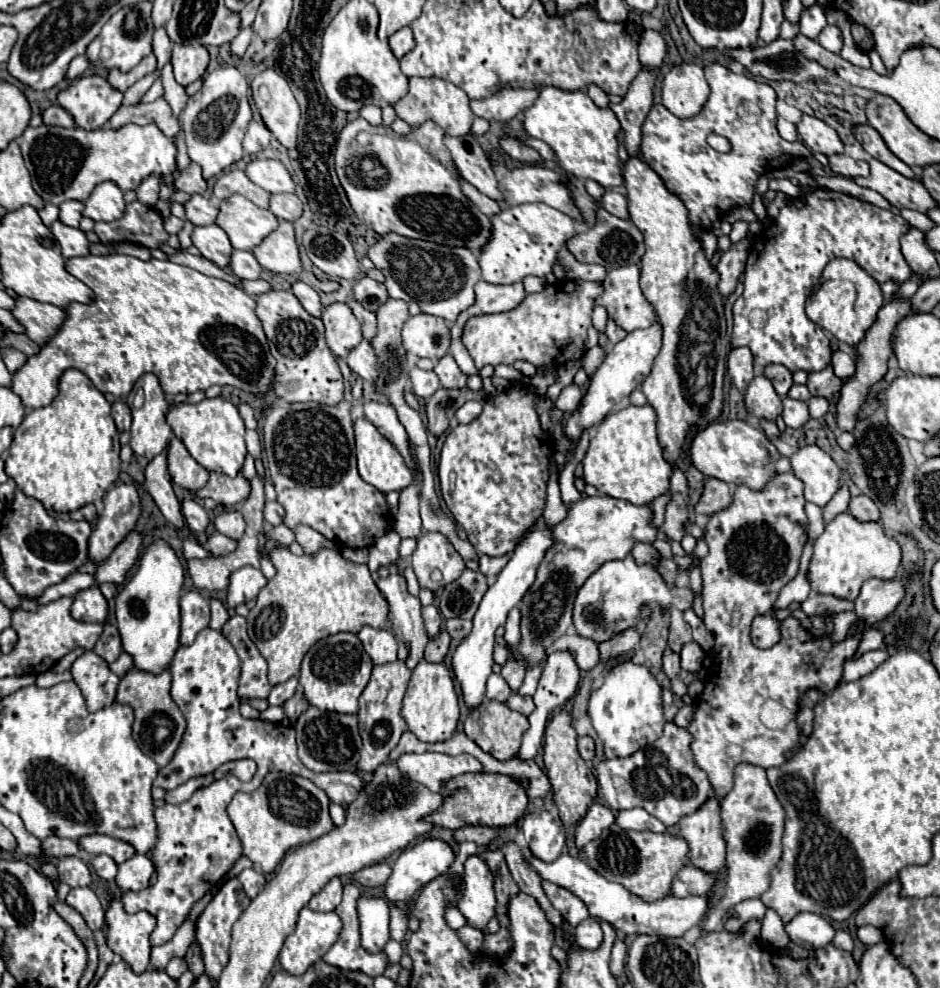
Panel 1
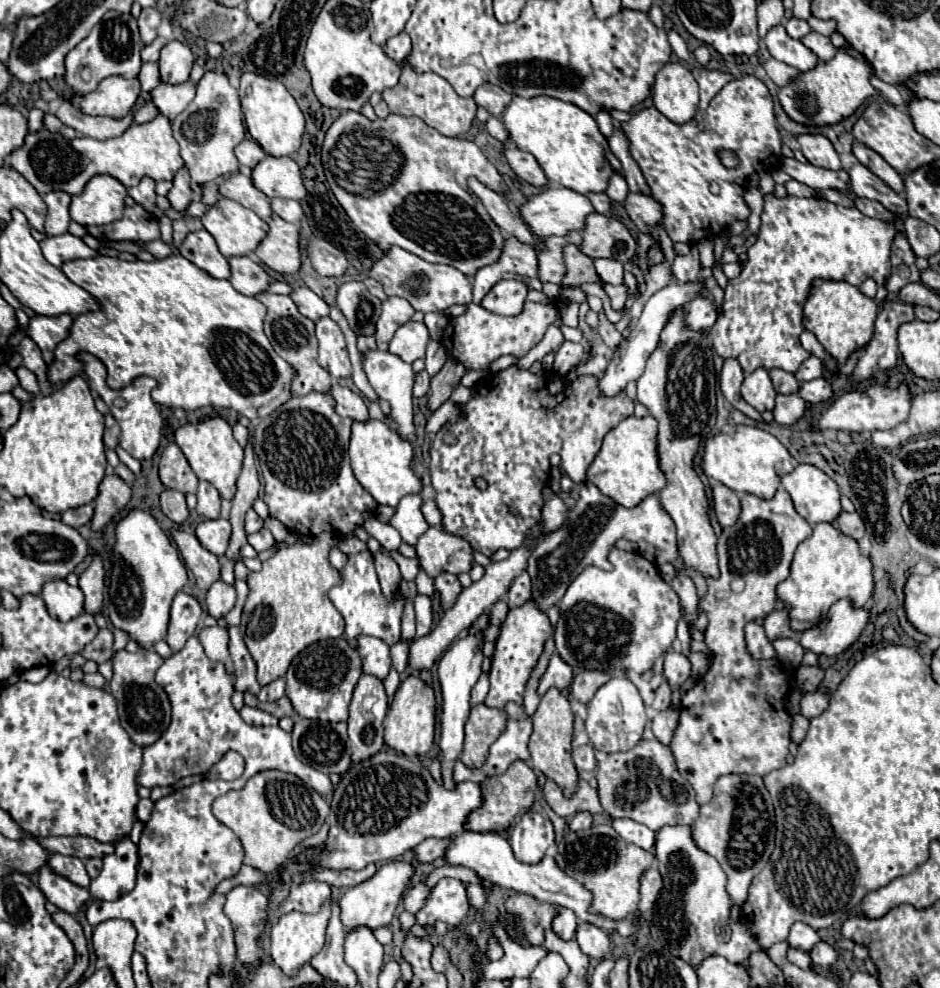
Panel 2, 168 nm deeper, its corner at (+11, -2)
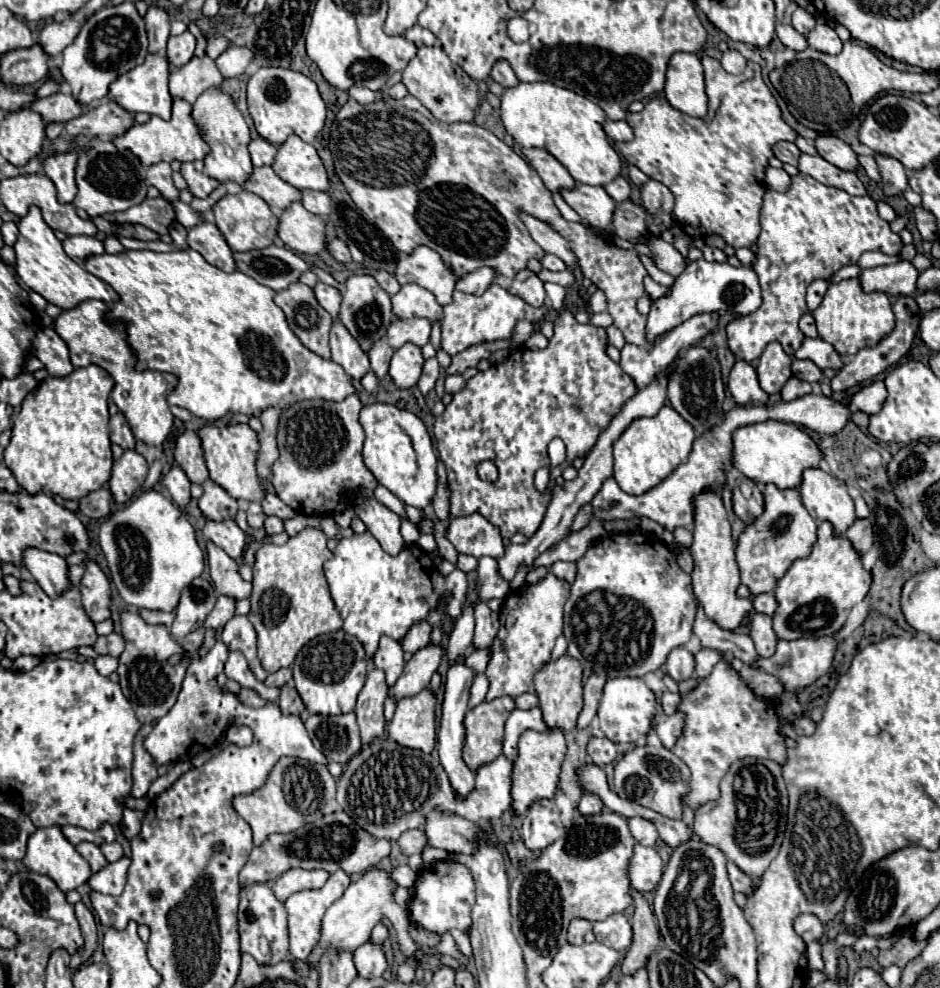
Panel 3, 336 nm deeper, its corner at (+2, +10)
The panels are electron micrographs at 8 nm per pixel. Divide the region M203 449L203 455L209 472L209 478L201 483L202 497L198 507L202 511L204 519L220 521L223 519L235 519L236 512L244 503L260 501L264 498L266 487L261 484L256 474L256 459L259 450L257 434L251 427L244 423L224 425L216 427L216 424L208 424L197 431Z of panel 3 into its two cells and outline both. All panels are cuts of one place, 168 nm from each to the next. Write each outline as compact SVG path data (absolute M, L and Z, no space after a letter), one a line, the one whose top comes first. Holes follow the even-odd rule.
M244 423L216 427L208 424L197 431L203 449L203 455L209 472L209 478L223 487L234 499L244 503L260 501L264 498L266 487L256 474L256 459L259 450L257 434Z
M210 478L201 485L203 494L197 500L197 505L201 509L204 519L214 521L235 519L236 512L241 507L240 501L231 497L223 487L214 483Z

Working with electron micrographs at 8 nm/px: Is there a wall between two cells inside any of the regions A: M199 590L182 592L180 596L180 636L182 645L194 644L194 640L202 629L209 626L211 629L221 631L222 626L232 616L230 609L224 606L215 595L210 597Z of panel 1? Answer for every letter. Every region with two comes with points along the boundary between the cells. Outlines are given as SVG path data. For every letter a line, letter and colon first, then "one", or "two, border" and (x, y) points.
A: two, border (209, 597), (210, 611), (209, 625)

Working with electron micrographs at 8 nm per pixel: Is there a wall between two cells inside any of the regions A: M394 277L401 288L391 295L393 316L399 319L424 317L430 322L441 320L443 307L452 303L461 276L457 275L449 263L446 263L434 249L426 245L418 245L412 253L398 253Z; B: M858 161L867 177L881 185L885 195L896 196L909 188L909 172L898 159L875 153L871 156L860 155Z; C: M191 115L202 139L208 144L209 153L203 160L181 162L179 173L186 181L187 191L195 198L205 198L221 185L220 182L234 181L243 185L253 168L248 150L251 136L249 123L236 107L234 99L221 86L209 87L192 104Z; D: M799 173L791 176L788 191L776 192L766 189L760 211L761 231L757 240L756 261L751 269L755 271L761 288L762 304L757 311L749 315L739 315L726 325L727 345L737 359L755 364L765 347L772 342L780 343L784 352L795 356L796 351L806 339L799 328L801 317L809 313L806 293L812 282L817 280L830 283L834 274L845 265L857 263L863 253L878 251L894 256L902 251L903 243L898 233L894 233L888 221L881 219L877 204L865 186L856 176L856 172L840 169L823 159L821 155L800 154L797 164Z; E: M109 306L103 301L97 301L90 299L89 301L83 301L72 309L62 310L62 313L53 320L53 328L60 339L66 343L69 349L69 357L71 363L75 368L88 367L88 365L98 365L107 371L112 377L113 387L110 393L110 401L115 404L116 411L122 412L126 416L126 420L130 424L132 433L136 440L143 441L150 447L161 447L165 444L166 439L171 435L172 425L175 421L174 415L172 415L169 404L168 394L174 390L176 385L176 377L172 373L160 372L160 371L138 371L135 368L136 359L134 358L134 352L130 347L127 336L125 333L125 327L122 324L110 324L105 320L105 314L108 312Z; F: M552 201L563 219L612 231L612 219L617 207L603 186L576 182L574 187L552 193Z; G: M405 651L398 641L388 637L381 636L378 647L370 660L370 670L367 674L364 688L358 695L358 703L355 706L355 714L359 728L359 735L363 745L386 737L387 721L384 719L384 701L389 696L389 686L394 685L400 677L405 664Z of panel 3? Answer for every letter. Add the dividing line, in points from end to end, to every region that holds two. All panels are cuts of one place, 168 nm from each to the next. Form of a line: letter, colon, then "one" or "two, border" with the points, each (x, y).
A: two, border (401, 286), (406, 283), (422, 286), (442, 308)
B: two, border (872, 155), (879, 171), (880, 184)
C: two, border (203, 160), (203, 170), (219, 182)
D: two, border (799, 172), (809, 174), (825, 184), (839, 187), (850, 194), (867, 194)
E: one
F: two, border (559, 191), (561, 198), (580, 217), (581, 221)
G: two, border (371, 667), (376, 666), (380, 668), (384, 673), (385, 681), (389, 685)

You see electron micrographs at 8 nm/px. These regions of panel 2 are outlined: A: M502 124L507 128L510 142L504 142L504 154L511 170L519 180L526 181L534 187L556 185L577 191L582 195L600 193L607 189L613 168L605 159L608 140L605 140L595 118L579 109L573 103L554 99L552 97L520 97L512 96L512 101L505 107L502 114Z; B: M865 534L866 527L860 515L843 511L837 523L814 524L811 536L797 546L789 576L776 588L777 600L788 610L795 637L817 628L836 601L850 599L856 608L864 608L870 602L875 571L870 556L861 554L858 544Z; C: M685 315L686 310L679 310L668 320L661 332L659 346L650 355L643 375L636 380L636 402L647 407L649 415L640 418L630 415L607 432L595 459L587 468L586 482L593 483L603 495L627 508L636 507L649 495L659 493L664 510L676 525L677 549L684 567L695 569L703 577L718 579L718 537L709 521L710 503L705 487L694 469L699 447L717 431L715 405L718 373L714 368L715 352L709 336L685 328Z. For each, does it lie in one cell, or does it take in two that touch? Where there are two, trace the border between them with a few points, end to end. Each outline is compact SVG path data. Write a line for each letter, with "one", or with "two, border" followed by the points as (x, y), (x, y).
A: two, border (510, 142), (512, 141), (522, 150), (526, 150), (534, 158), (549, 184)
B: two, border (836, 523), (835, 525), (844, 534), (849, 535), (857, 542)
C: two, border (649, 413), (657, 422), (656, 436), (659, 465), (666, 480), (665, 486), (658, 492)

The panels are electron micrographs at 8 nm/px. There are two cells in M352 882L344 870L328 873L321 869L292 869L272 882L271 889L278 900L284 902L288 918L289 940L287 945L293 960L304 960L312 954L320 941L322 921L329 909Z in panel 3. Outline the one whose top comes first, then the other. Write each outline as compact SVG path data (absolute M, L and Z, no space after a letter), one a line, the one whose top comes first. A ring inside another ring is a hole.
M292 869L275 879L271 889L278 900L285 902L294 893L322 888L330 875L328 871L321 869Z
M344 870L335 871L322 888L300 891L286 899L284 906L288 912L287 921L289 927L287 945L293 960L302 961L312 954L312 950L315 950L320 941L322 921L326 910L340 899L341 895L344 895L344 891L346 891L351 882L352 877L349 877Z

